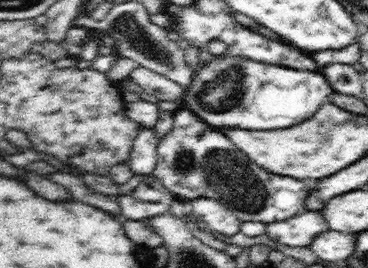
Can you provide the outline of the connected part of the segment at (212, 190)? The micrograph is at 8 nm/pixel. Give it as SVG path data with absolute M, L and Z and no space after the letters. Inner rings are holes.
M185 107L173 113L173 118L173 129L159 140L156 168L152 174L175 198L214 198L231 210L241 222L272 224L304 212L303 202L308 191L313 187L312 181L295 179L291 176L276 176L276 174L256 166L256 162L248 160L248 155L240 152L238 146L230 141L224 132L208 126Z

